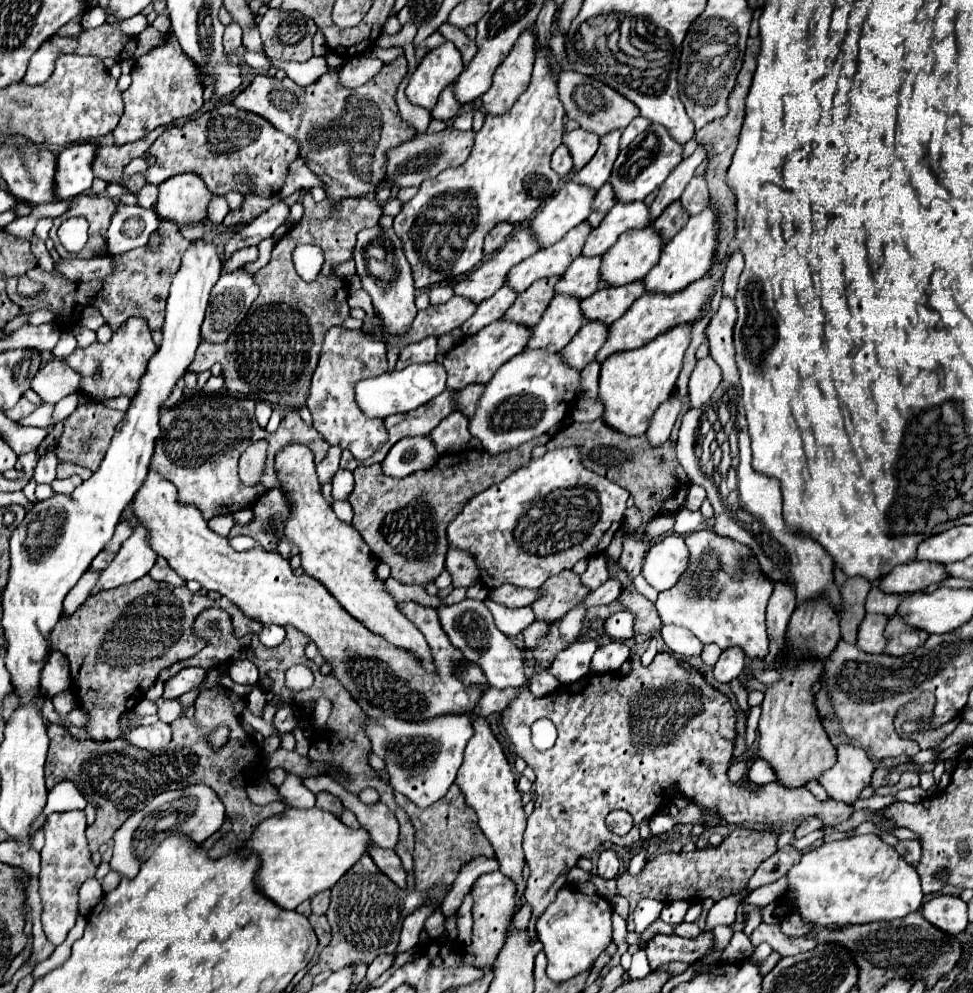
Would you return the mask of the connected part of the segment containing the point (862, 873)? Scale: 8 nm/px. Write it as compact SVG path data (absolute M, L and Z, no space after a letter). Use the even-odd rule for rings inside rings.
M876 834L852 836L804 852L800 864L788 872L788 886L796 890L796 898L786 900L784 906L792 912L798 910L798 914L814 926L846 926L904 918L920 908L924 896L914 866L902 862L902 858L894 854L894 848L884 844Z

